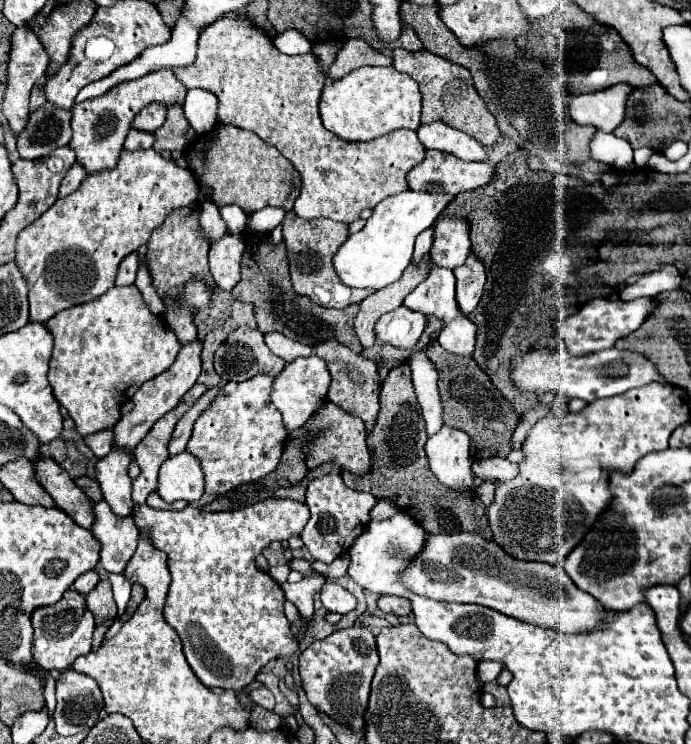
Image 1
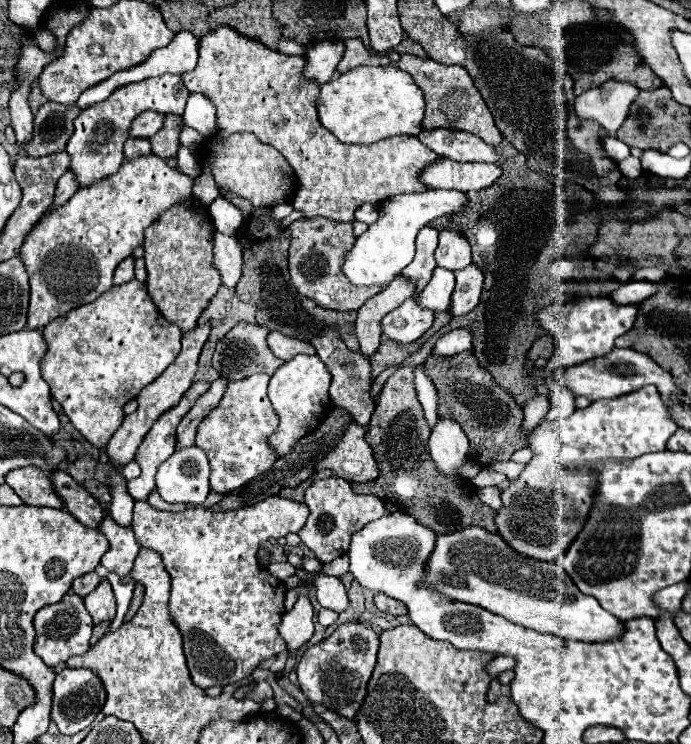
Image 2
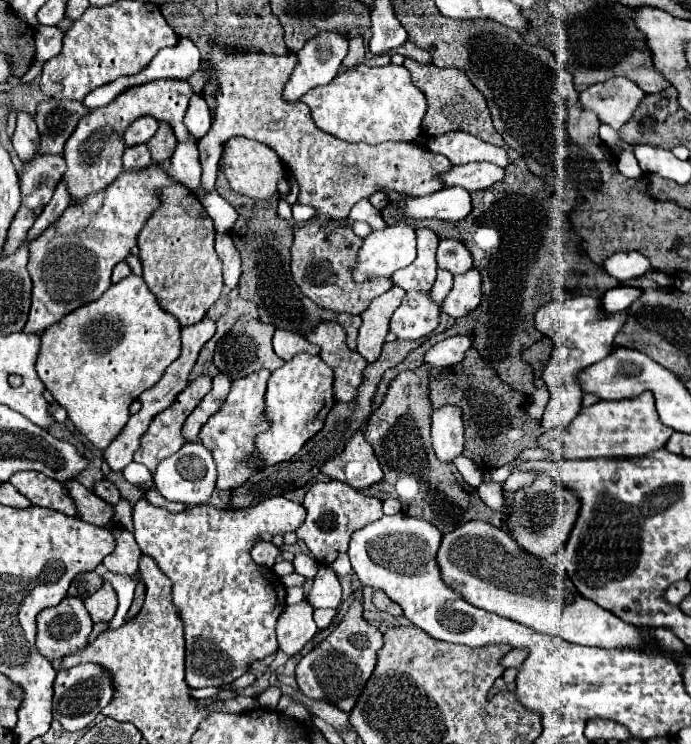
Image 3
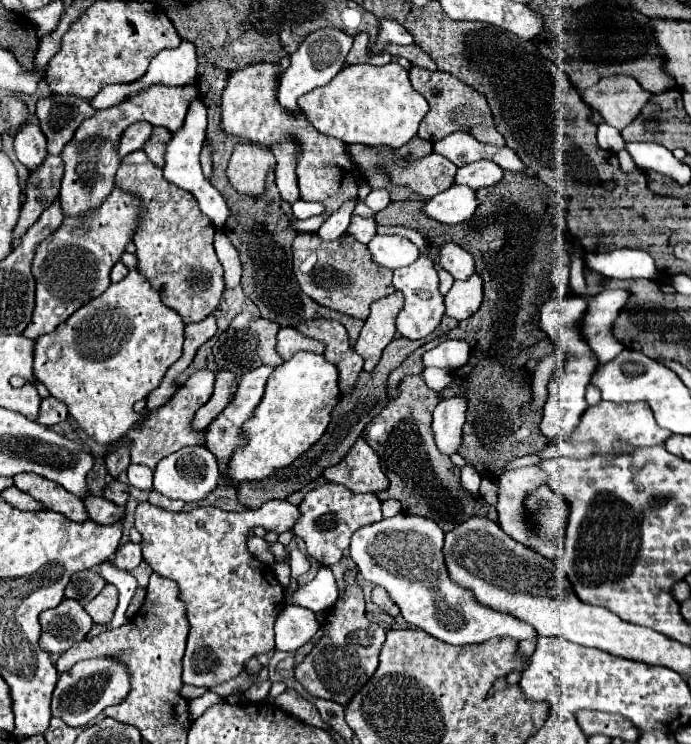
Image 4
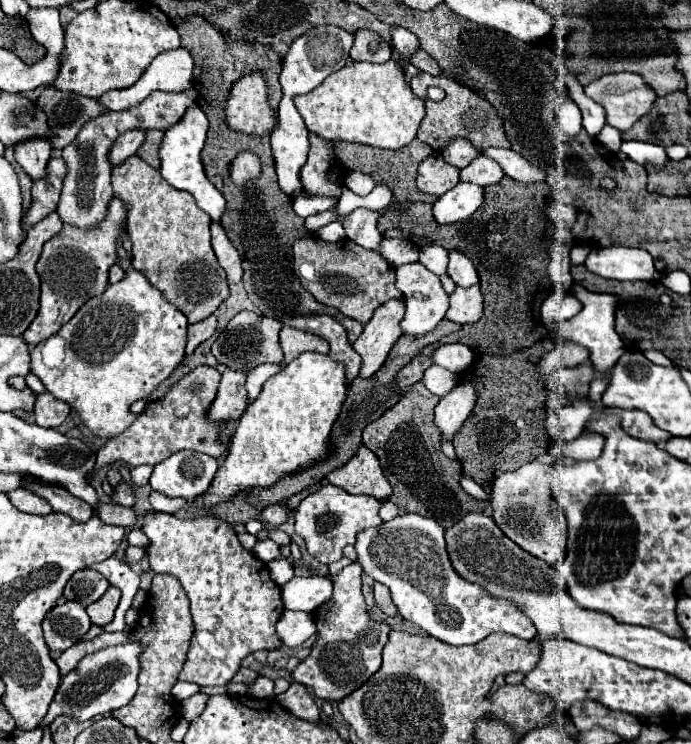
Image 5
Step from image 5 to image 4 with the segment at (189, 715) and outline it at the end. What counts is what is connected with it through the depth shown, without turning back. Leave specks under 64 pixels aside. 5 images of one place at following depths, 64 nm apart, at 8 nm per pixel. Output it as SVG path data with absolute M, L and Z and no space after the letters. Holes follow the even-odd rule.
M207 691L202 696L188 700L188 707L190 712L190 718L196 720L200 717L209 707L220 702L224 698L214 692Z

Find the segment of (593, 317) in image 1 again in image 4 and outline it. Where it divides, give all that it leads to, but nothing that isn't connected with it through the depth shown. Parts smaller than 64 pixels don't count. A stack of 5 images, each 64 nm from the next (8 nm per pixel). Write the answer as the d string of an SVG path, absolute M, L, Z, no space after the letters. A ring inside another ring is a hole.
M566 296L566 298L554 298L548 300L540 308L540 330L544 330L552 342L566 352L570 358L552 374L548 384L548 402L544 406L544 416L540 422L540 430L546 438L568 438L576 424L580 422L584 410L588 408L584 400L586 386L590 382L592 370L596 370L596 356L588 346L588 340L584 340L582 334L582 318L586 314L586 300L580 296Z

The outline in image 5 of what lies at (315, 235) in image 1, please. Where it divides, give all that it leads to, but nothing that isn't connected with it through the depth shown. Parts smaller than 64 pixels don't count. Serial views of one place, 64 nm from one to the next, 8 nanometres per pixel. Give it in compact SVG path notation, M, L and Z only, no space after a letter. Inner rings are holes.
M300 238L292 246L294 272L300 284L322 304L340 310L344 316L366 324L372 312L390 298L402 298L394 286L394 268L380 254L356 246L352 240L324 242L318 238Z

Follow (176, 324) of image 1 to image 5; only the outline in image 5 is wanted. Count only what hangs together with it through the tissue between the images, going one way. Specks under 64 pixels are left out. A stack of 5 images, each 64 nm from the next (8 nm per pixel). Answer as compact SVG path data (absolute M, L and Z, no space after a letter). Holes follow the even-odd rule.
M136 154L112 170L112 186L114 194L128 202L128 236L134 246L132 266L140 270L190 324L208 318L228 296L226 272L210 246L212 220L208 214L196 206L192 194L164 182L160 172Z

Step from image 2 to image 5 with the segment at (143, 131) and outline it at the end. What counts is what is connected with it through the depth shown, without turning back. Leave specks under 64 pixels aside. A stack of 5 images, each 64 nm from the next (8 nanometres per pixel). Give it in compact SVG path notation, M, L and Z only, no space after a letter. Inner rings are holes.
M128 130L122 136L118 136L112 146L112 154L110 154L112 164L116 166L116 164L124 162L128 156L136 154L136 150L142 146L144 138L146 138L146 130Z

